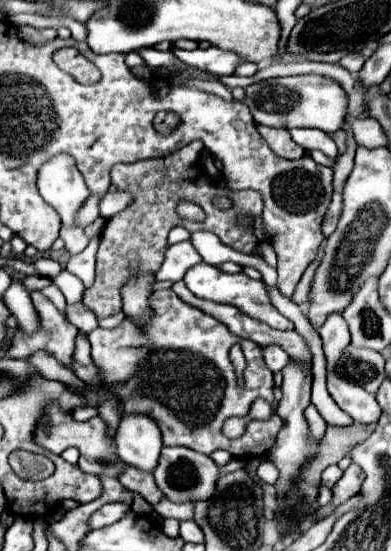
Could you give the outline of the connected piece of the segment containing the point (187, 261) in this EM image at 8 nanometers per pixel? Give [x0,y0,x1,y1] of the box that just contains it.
[155,240,201,280]

